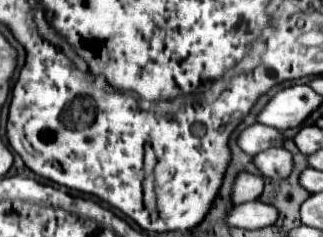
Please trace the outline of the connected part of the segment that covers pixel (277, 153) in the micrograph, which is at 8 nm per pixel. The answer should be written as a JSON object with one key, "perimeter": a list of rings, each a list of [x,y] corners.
{"perimeter":[[[268,148],[254,156],[254,164],[270,180],[286,180],[294,168],[292,154],[286,148]]]}

